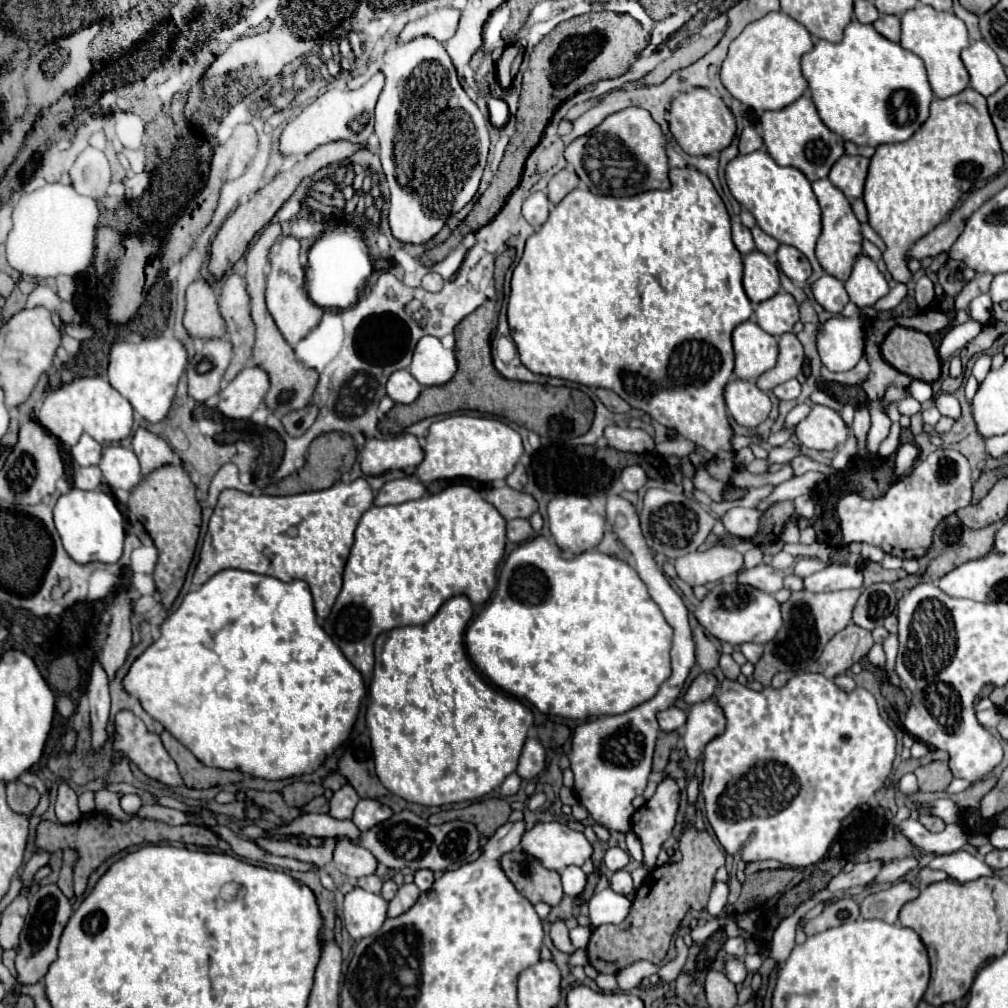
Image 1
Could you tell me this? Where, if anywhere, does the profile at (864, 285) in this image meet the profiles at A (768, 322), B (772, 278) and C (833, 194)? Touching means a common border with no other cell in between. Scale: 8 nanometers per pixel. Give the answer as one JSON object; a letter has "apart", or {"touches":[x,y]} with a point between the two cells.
{"A":"apart","B":"apart","C":{"touches":[853,265]}}

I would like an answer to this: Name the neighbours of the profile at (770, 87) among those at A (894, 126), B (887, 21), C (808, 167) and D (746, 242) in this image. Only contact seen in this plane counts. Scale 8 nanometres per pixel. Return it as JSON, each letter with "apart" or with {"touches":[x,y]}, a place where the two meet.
{"A":{"touches":[801,67]},"B":"apart","C":{"touches":[784,106]},"D":"apart"}

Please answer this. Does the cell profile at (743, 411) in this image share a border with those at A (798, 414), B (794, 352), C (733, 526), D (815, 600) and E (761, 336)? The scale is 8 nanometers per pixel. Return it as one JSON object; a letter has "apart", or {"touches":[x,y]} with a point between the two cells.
{"A":"apart","B":{"touches":[759,387]},"C":"apart","D":"apart","E":{"touches":[745,378]}}

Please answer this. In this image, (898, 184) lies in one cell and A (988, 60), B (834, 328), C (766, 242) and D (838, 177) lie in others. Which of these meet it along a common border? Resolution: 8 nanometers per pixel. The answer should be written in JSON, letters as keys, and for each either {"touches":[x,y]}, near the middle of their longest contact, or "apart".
{"A":{"touches":[978,92]},"B":"apart","C":"apart","D":{"touches":[865,177]}}

